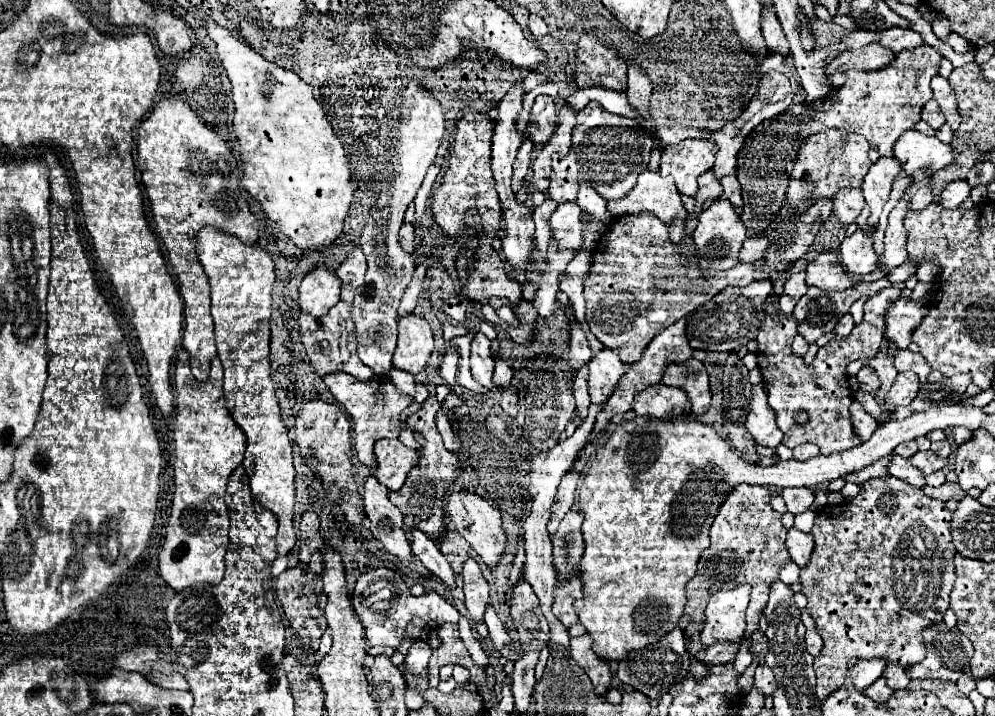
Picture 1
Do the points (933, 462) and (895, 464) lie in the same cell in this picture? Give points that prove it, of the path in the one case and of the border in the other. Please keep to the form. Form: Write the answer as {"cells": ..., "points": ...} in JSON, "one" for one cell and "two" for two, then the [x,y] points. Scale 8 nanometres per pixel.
{"cells":"two","points":[[910,460],[910,463],[912,463],[912,465],[914,465],[915,468],[918,468],[919,472],[922,472],[926,476]]}

